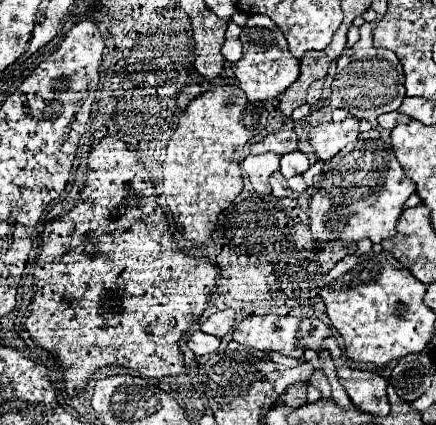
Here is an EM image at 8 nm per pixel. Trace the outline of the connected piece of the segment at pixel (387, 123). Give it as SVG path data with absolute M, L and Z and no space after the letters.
M398 111L384 113L384 115L378 117L378 123L380 123L382 129L394 129L394 125L398 125L398 123L408 123L408 121L410 121L410 117L408 117L408 115L402 115L402 113L398 113Z

